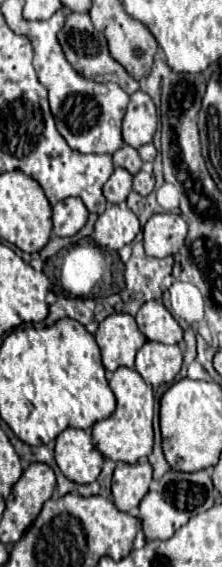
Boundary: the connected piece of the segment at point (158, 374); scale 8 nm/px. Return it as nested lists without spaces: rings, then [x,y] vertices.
[[[147,340],[143,348],[137,352],[135,370],[143,376],[147,384],[157,388],[161,384],[173,382],[173,378],[181,370],[181,360],[183,360],[183,354],[177,344],[167,346],[161,342]]]

